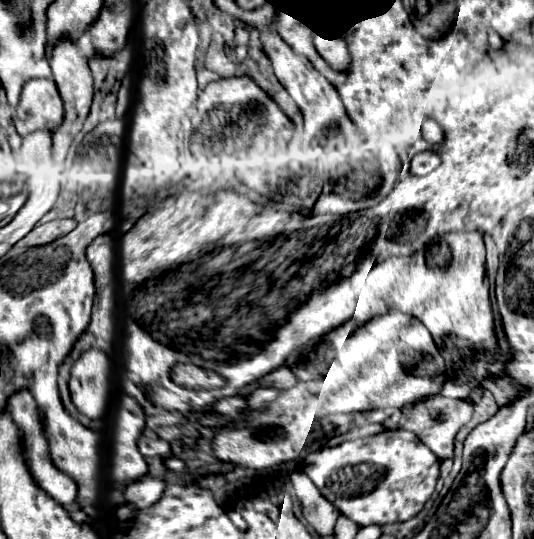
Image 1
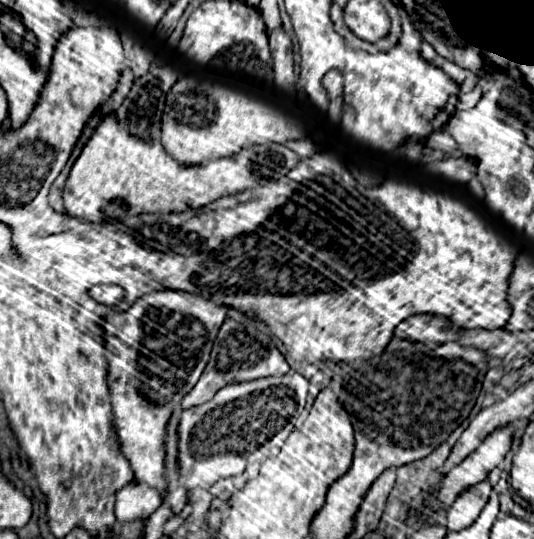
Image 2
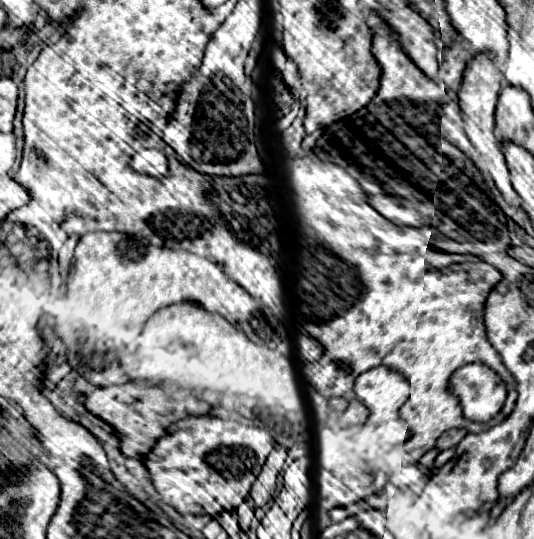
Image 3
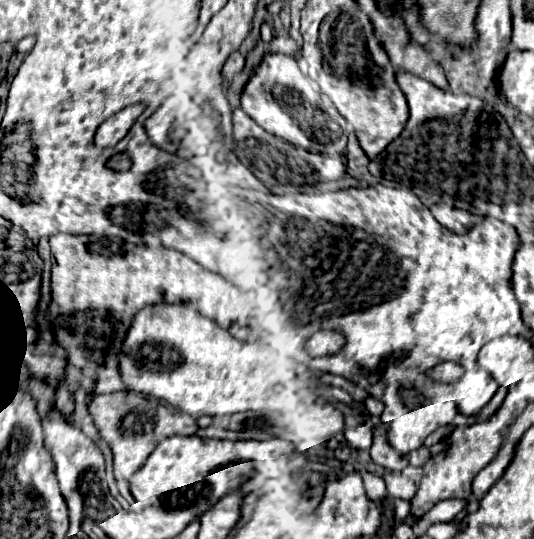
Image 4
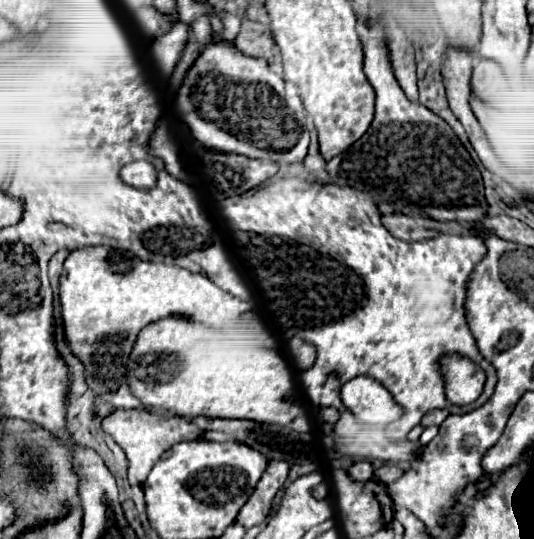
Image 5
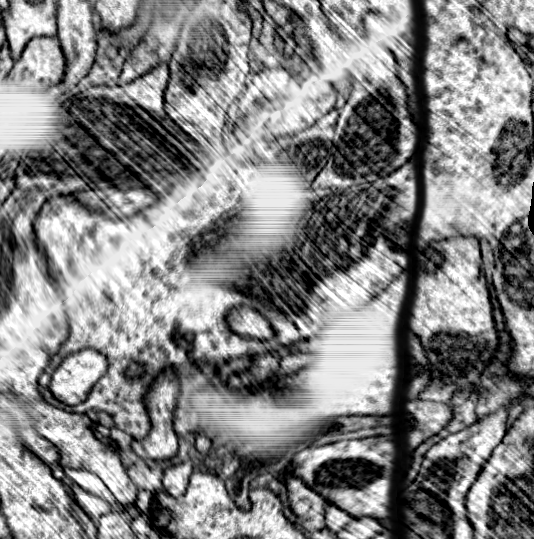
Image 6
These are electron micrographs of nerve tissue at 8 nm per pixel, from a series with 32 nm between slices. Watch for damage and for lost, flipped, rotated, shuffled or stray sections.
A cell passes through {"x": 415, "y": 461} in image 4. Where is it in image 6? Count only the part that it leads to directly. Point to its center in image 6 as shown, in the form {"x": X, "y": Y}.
{"x": 121, "y": 439}

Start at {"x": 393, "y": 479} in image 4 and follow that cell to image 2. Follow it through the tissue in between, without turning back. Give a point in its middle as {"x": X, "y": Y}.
{"x": 441, "y": 140}

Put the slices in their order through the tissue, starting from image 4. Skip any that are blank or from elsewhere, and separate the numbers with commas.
4, 6, 1, 3, 5, 2

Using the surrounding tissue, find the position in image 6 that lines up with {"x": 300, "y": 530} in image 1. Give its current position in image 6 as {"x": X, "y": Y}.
{"x": 289, "y": 529}

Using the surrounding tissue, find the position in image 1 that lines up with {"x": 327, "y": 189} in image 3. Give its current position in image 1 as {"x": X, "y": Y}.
{"x": 162, "y": 222}

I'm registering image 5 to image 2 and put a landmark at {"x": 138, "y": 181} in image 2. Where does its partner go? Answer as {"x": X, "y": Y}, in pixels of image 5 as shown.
{"x": 134, "y": 292}

